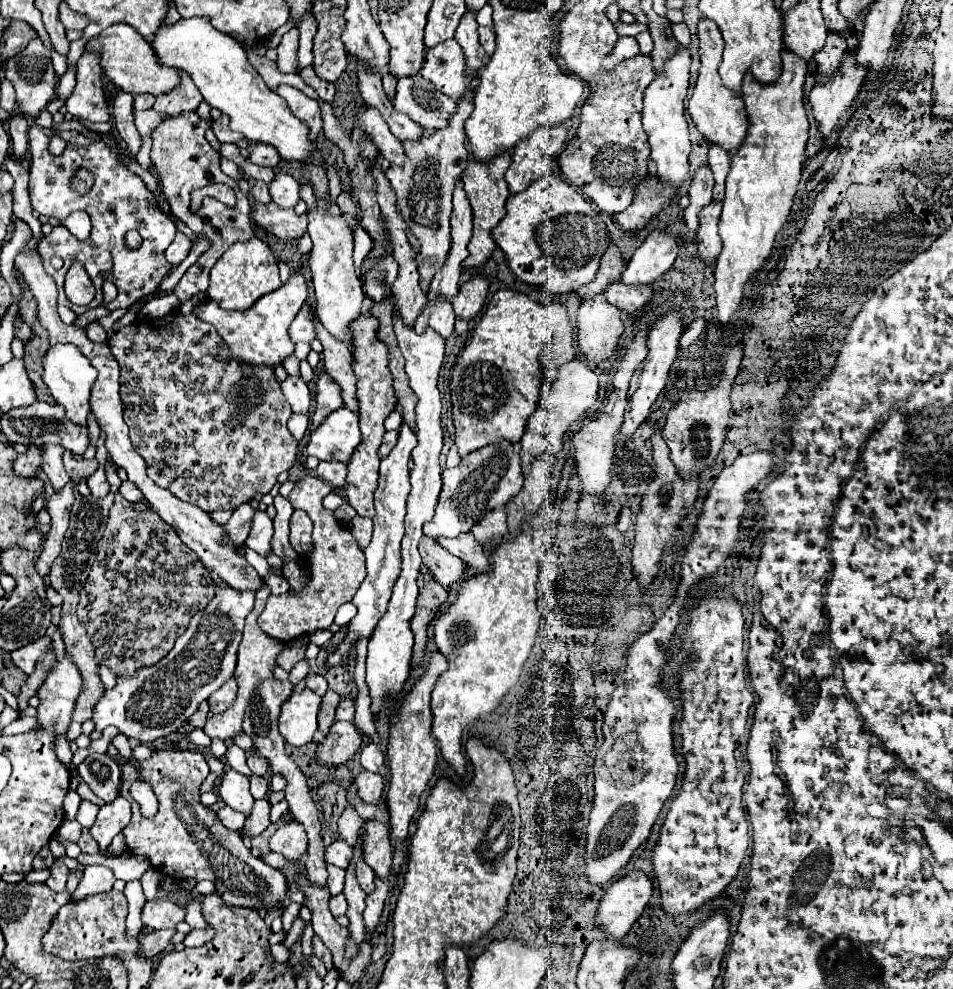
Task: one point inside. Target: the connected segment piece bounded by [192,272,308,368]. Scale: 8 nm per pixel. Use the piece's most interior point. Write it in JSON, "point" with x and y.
{"point":[258,336]}

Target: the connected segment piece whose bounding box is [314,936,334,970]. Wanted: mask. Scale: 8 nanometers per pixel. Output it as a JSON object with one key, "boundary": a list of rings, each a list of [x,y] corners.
{"boundary":[[[318,936],[314,938],[314,954],[316,954],[324,964],[326,964],[328,970],[334,966],[334,964],[332,964],[332,952],[324,946],[324,942],[322,942]]]}

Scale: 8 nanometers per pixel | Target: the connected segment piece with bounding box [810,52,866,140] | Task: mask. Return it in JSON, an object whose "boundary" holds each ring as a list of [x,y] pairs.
{"boundary":[[[846,52],[836,78],[826,86],[816,84],[812,88],[810,106],[822,140],[828,140],[828,136],[840,132],[840,120],[858,96],[864,74],[866,70],[860,64],[856,64],[854,52]]]}

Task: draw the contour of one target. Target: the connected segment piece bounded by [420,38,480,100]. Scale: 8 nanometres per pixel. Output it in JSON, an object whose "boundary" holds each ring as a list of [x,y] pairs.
{"boundary":[[[454,38],[426,50],[420,74],[432,82],[436,90],[452,96],[452,100],[460,100],[464,94],[474,94],[480,82],[478,70],[470,76],[466,74],[466,60]]]}

